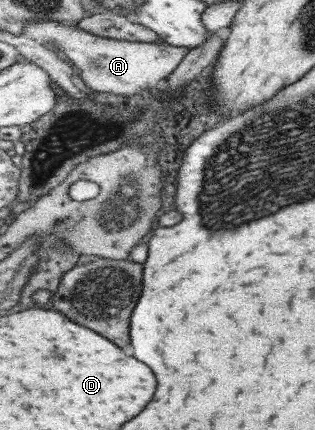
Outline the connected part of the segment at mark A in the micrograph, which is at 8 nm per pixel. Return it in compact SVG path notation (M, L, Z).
M27 21L25 31L30 38L51 43L60 49L79 68L83 81L97 93L141 95L143 91L153 91L163 79L168 79L183 58L191 51L187 47L177 47L163 42L134 42L109 39L93 35L89 31L77 29L75 23L59 21Z

